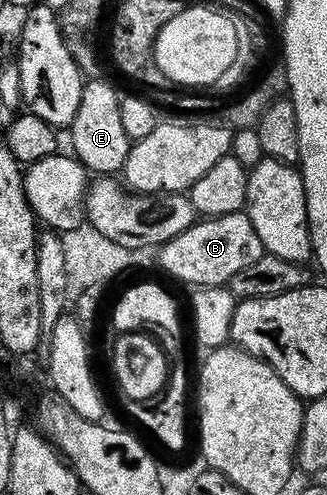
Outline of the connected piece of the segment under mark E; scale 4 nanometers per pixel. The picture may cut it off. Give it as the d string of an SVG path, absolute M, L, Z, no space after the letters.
M94 77L82 84L82 96L80 97L80 109L76 109L76 117L70 122L68 134L70 134L70 143L72 154L87 172L93 173L98 177L110 177L115 173L121 172L126 165L126 158L132 146L132 140L128 133L124 133L124 125L120 121L120 105L122 99L118 91L110 83L105 83L102 77Z

